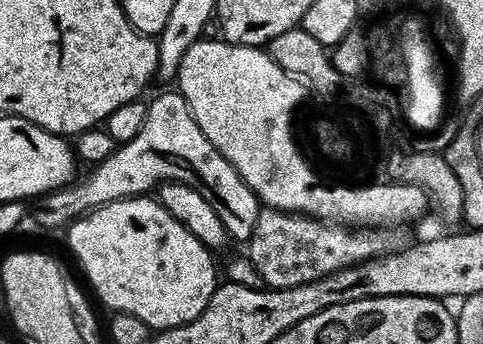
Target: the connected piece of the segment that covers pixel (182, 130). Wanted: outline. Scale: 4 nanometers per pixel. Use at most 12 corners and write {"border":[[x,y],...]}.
{"border":[[178,91],[102,163],[41,196],[42,228],[67,230],[163,182],[194,187],[233,242],[262,208]]}

